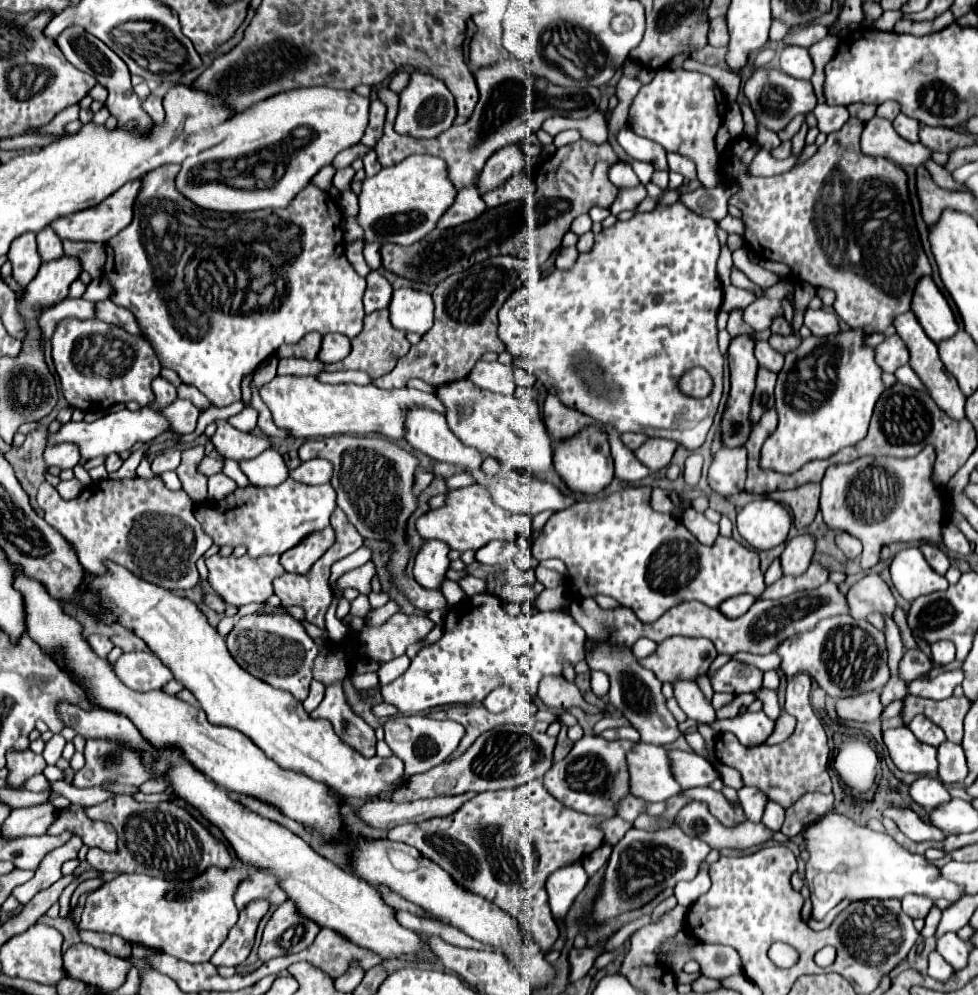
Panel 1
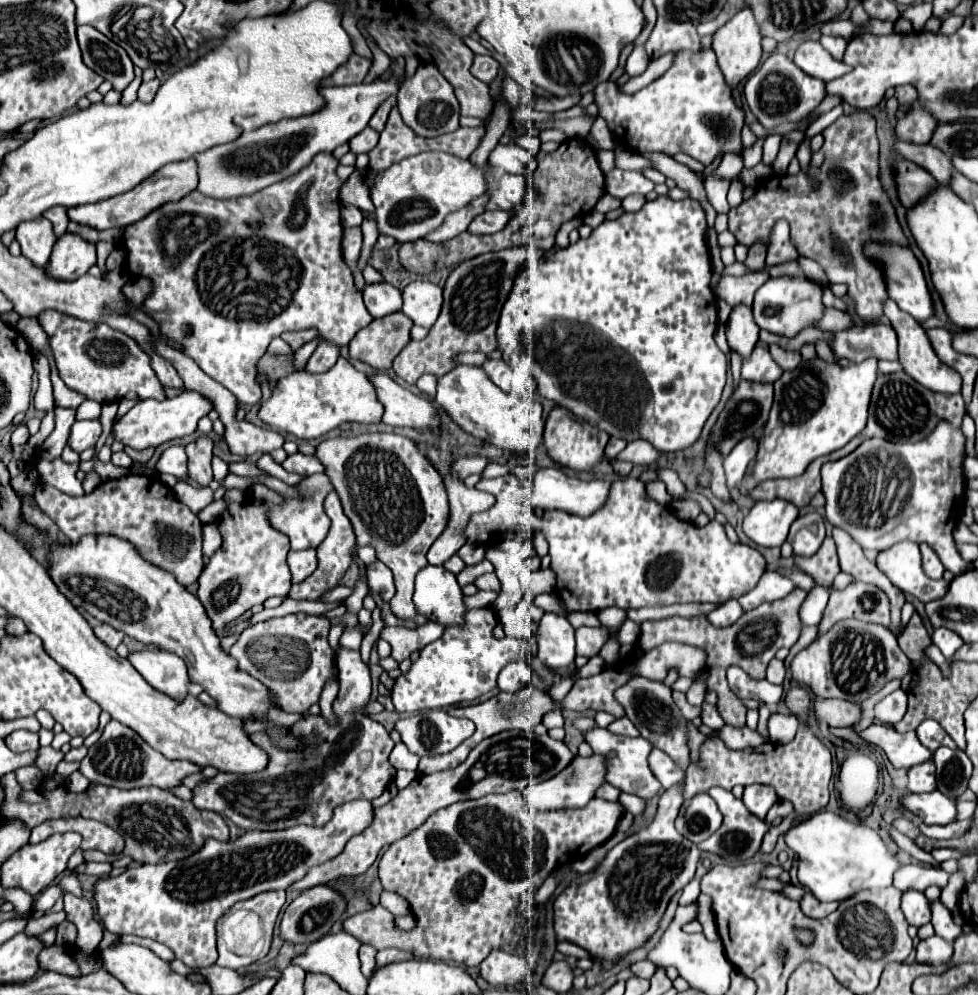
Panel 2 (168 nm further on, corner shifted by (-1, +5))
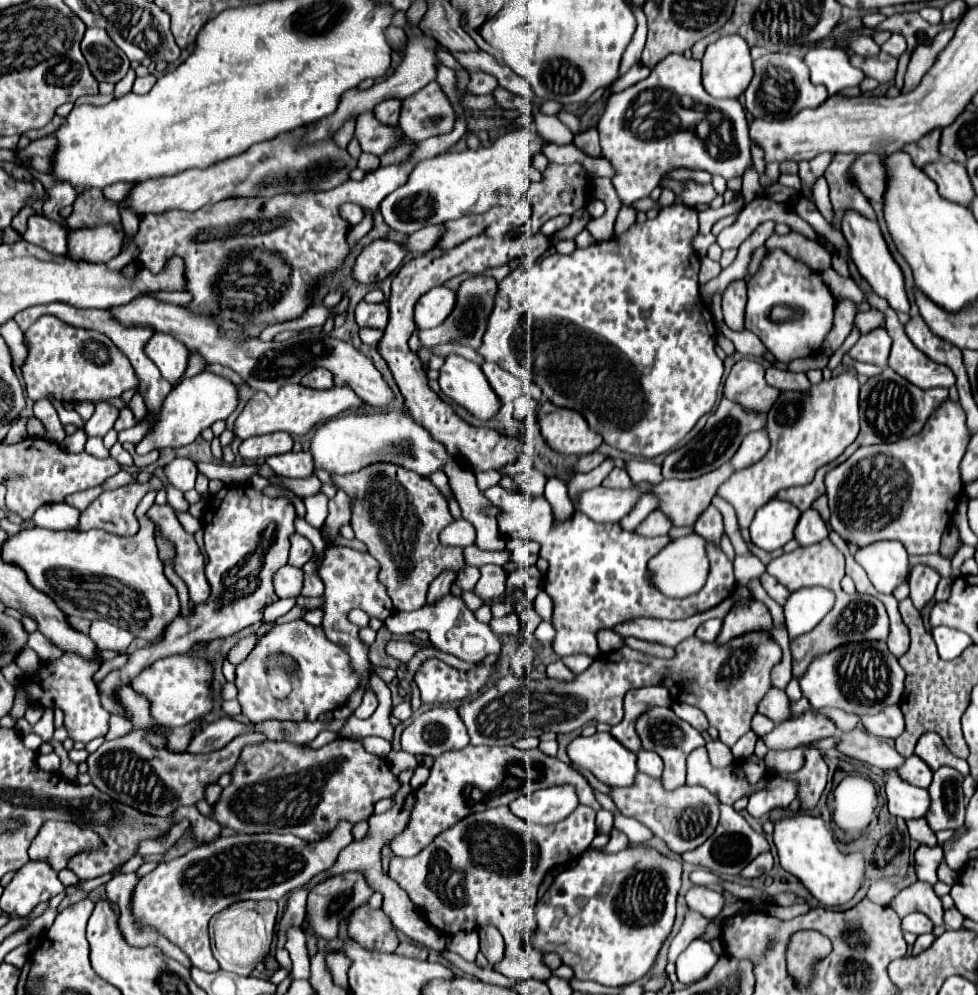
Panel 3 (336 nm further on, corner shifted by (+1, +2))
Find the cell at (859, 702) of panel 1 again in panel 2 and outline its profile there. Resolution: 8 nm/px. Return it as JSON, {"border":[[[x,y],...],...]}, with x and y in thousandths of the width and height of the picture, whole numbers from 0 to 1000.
{"border":[[[833,704],[831,714],[835,726],[844,726],[850,732],[868,732],[880,722],[880,714],[864,704]]]}

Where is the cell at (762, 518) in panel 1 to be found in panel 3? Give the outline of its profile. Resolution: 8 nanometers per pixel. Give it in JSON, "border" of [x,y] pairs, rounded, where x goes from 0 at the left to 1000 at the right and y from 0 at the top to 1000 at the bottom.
{"border":[[[788,502],[774,516],[766,530],[768,544],[780,554],[799,552],[805,544],[811,542],[811,532],[819,520],[819,514],[797,502]]]}

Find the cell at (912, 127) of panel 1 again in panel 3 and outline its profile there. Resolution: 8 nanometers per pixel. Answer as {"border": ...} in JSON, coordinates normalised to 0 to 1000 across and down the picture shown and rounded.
{"border":[[[954,130],[944,140],[940,140],[936,144],[929,144],[927,148],[923,148],[923,152],[931,156],[931,160],[934,160],[934,164],[938,168],[944,168],[946,164],[952,164],[952,162],[960,160],[960,152],[958,152],[960,138],[962,138],[962,130]]]}

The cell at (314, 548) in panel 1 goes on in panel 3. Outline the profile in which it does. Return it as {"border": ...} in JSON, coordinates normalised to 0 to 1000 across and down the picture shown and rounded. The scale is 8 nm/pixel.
{"border":[[[289,568],[281,576],[281,596],[291,602],[291,600],[306,600],[310,592],[310,572],[300,570],[300,568]]]}

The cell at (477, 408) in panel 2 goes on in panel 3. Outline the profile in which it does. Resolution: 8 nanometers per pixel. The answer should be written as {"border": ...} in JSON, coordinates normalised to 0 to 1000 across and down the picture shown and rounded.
{"border":[[[457,357],[449,373],[451,393],[492,423],[512,421],[514,405],[492,375],[492,369],[469,357]]]}

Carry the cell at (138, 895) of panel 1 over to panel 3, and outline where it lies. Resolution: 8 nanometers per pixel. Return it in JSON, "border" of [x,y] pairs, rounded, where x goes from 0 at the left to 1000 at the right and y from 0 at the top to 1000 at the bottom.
{"border":[[[347,825],[345,833],[340,833],[334,841],[330,841],[330,845],[320,845],[320,847],[310,845],[302,839],[281,839],[281,837],[224,841],[222,845],[208,847],[181,863],[167,865],[154,877],[142,881],[142,887],[138,889],[138,897],[134,902],[134,918],[138,924],[138,932],[161,934],[167,942],[171,942],[195,964],[197,972],[206,976],[224,976],[224,968],[216,960],[216,952],[214,952],[214,940],[212,940],[214,924],[226,914],[234,912],[236,908],[242,908],[248,904],[261,904],[261,906],[281,904],[283,906],[287,902],[293,902],[298,895],[312,891],[320,881],[338,873],[349,853],[353,853],[361,845],[359,833],[361,829],[357,825]]]}

